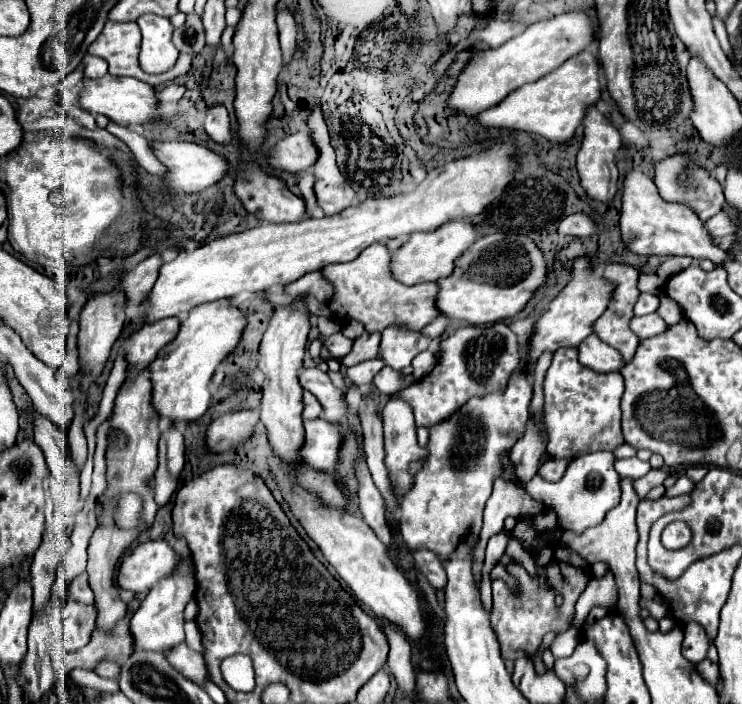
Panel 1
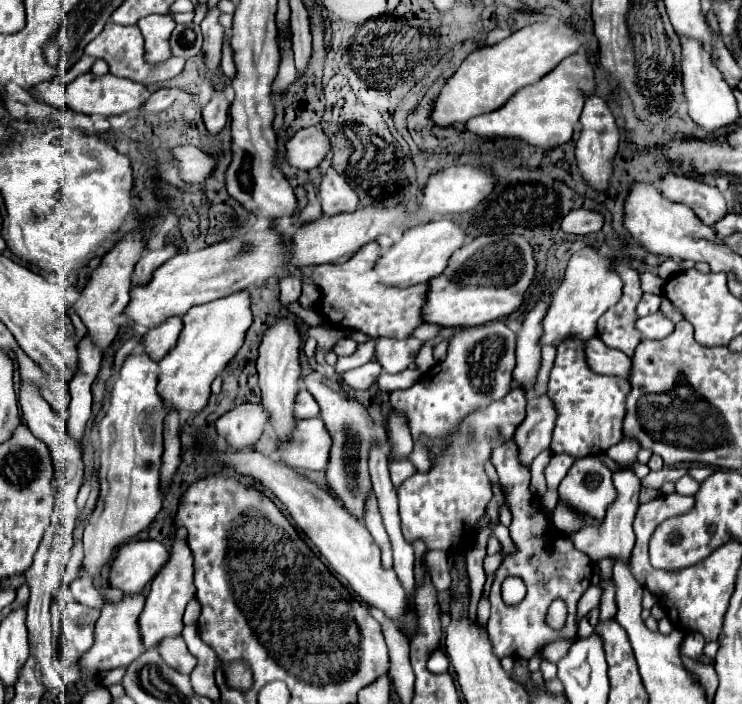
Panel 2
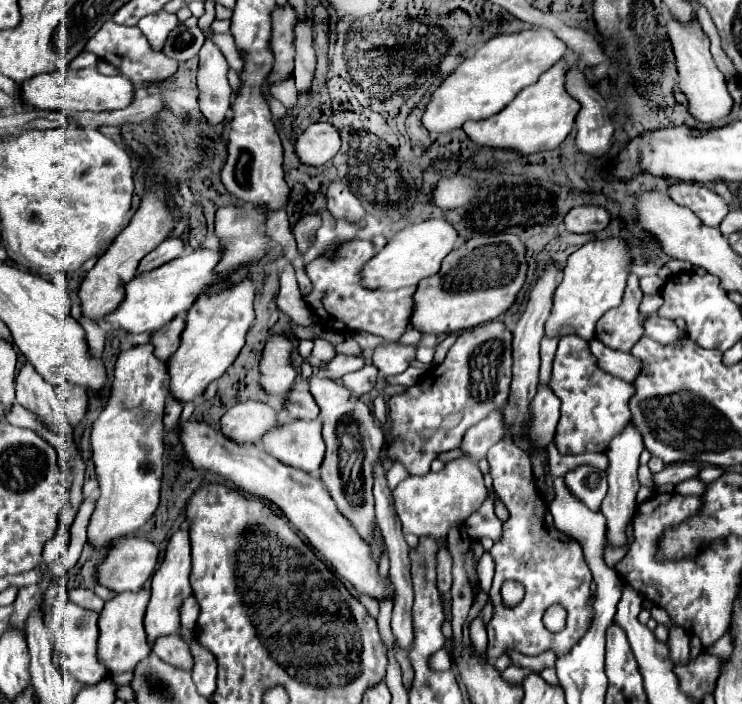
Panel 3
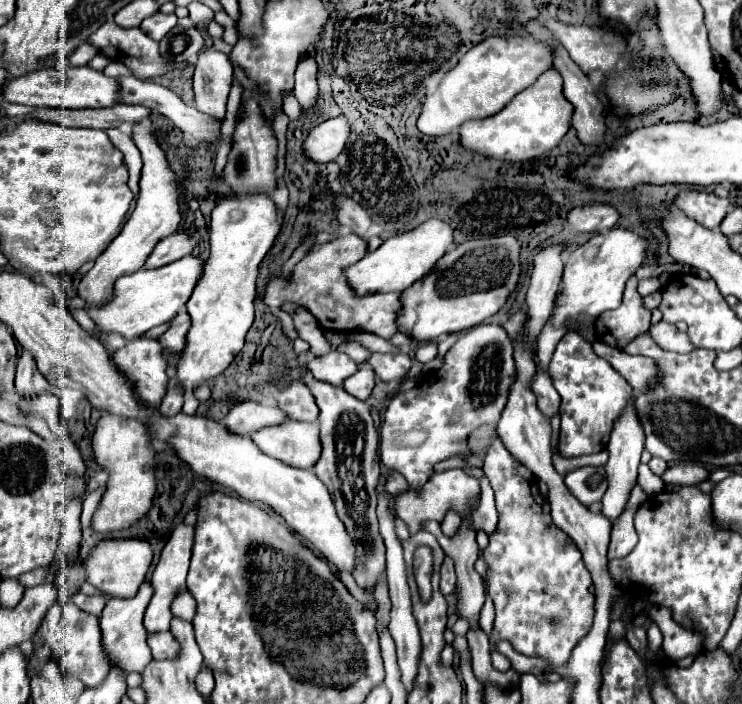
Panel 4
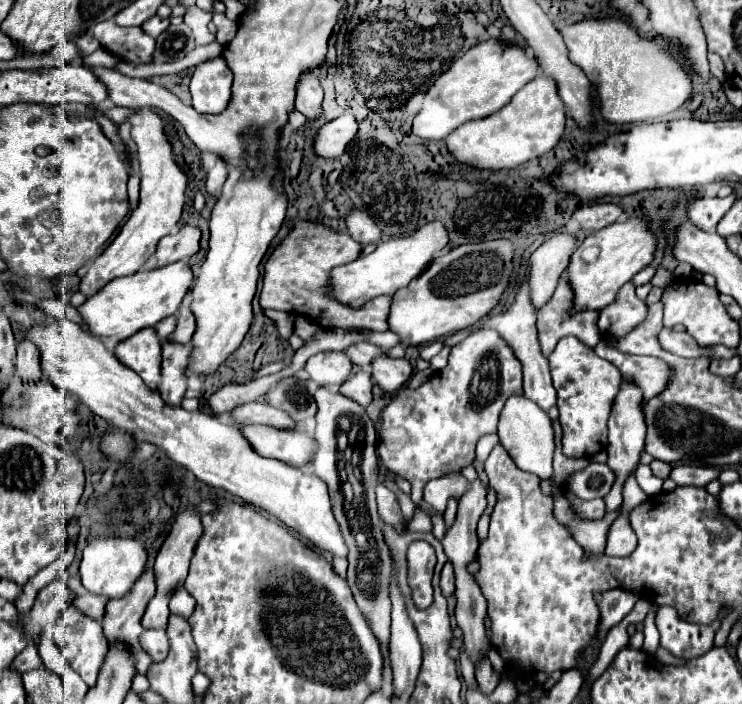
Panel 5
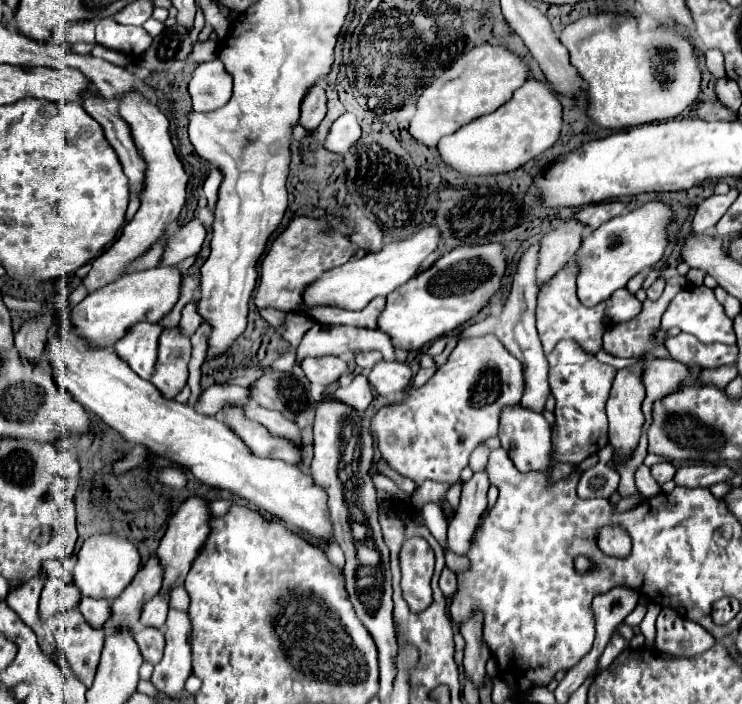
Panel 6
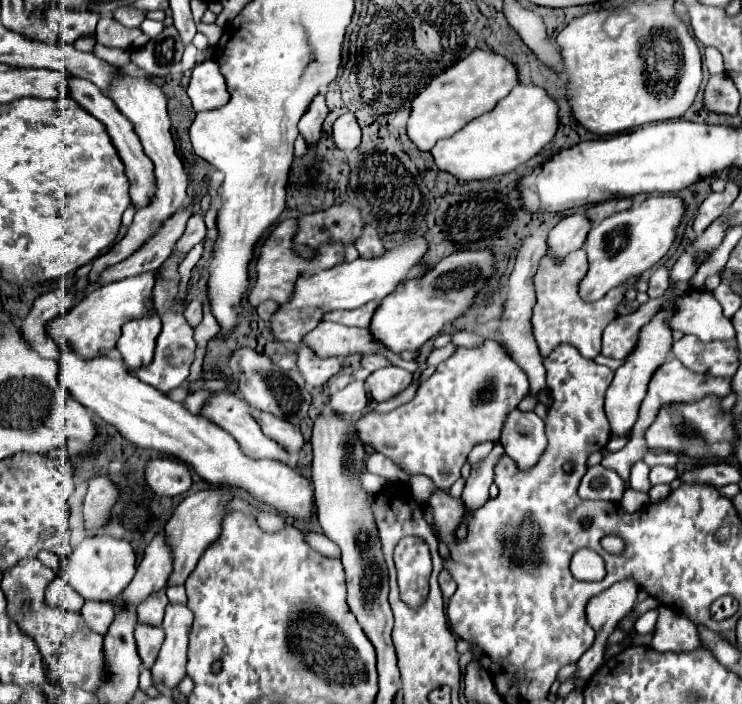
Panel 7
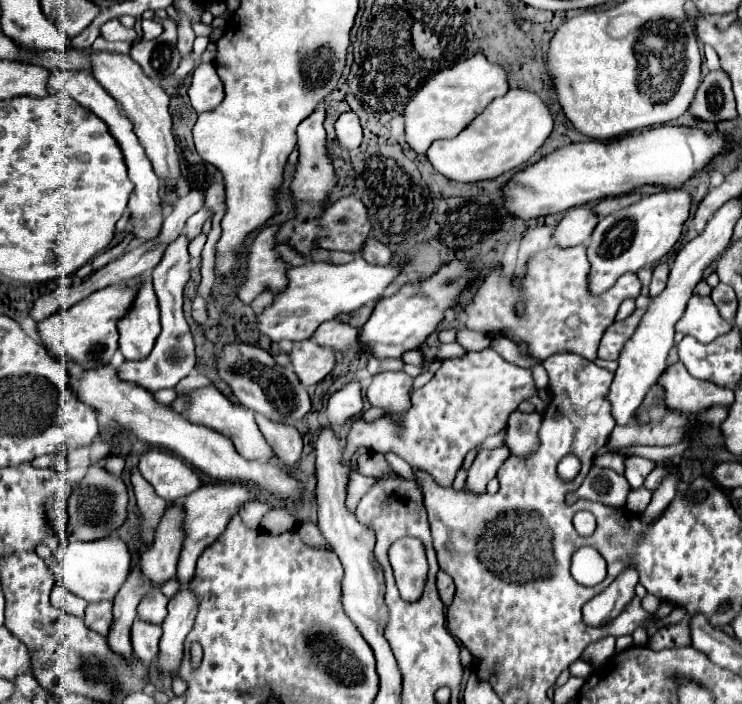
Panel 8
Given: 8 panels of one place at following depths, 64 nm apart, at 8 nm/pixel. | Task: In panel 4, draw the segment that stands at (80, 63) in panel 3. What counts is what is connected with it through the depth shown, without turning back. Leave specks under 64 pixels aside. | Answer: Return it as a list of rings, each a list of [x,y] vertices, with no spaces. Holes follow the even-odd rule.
[[[82,44],[72,56],[70,56],[70,66],[80,66],[80,64],[88,64],[94,56],[98,54],[98,50],[90,44]]]

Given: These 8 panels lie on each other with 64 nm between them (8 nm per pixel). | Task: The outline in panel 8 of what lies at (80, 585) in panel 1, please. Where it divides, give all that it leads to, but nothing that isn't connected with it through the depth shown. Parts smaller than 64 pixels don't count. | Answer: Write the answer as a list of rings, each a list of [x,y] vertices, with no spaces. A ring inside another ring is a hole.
[[[94,602],[86,606],[84,622],[90,630],[106,636],[112,626],[112,602]]]

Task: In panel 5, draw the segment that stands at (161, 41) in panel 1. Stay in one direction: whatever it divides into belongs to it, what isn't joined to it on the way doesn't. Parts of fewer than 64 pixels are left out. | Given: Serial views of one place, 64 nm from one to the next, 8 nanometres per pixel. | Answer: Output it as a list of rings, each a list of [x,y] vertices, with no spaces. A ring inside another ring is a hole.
[[[152,16],[142,24],[142,30],[154,38],[158,38],[166,28],[170,26],[170,18],[160,18],[160,16]]]

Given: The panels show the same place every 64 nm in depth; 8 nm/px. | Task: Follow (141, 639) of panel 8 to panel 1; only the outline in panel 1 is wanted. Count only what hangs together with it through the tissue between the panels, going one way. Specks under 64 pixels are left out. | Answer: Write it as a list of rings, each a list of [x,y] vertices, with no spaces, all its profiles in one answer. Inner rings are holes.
[[[180,644],[180,648],[172,648],[172,652],[166,654],[168,662],[184,676],[188,676],[188,680],[196,682],[196,684],[204,684],[204,680],[208,680],[208,670],[204,664],[204,658],[200,652],[190,650],[186,644]]]

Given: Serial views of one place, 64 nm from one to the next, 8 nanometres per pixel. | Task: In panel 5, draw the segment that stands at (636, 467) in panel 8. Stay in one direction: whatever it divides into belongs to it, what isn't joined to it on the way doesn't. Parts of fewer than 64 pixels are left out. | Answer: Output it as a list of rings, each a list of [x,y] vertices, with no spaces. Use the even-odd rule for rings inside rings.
[[[640,463],[635,472],[635,478],[639,486],[648,496],[654,496],[654,494],[658,494],[662,490],[662,480],[652,474],[649,465]]]

